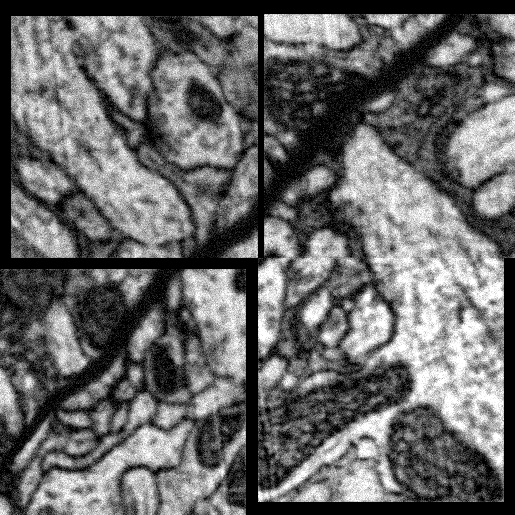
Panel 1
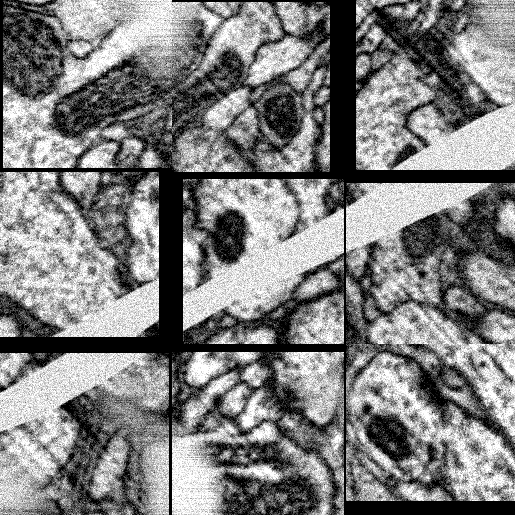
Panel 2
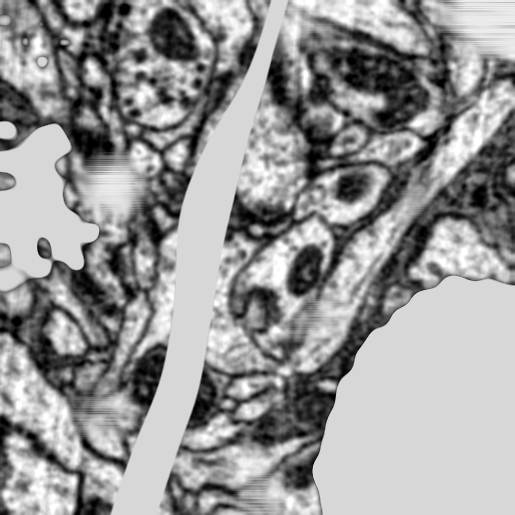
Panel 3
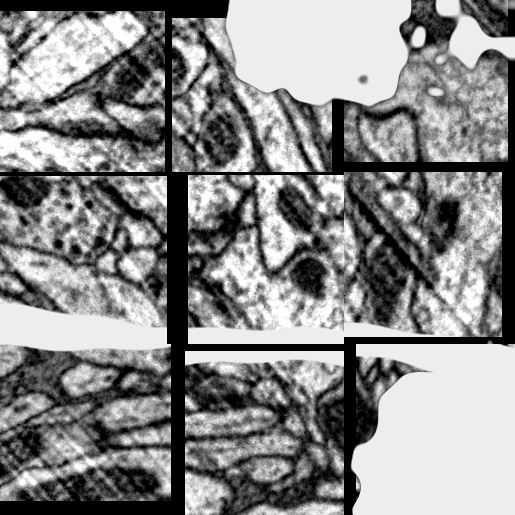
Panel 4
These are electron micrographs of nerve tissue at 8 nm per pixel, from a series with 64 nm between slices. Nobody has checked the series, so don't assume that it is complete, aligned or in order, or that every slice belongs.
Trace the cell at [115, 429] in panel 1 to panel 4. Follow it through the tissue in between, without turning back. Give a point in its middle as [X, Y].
[315, 308]

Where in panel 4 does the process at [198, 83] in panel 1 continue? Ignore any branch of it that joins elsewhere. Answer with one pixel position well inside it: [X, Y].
[44, 207]

